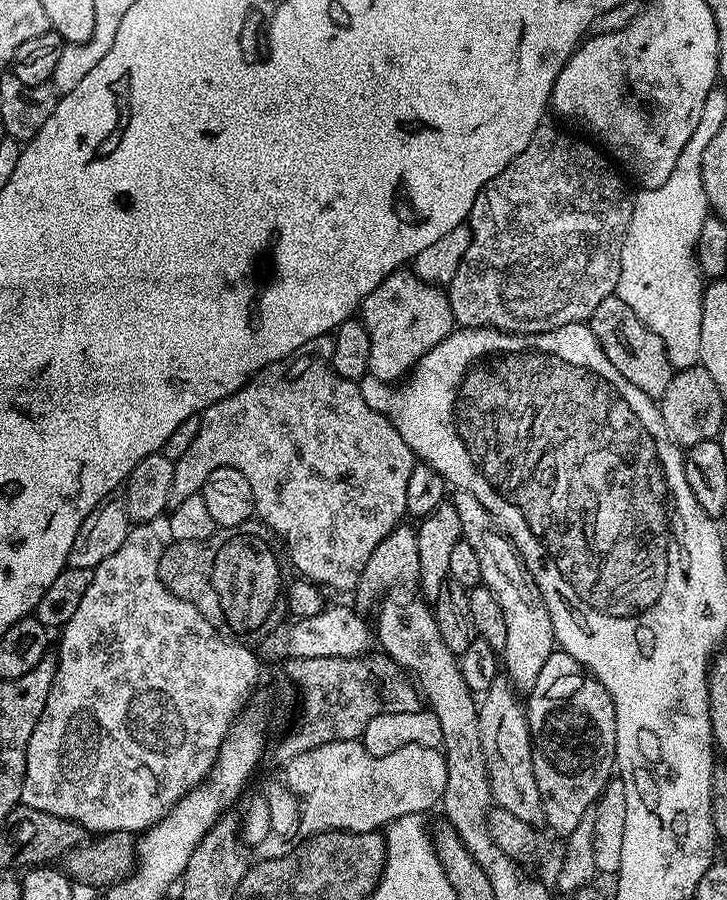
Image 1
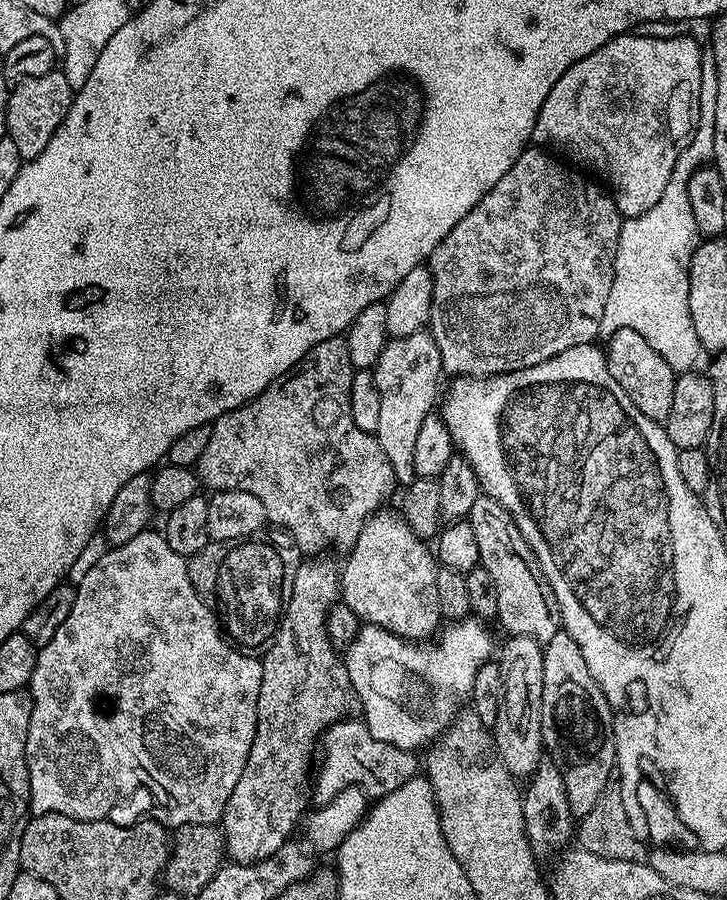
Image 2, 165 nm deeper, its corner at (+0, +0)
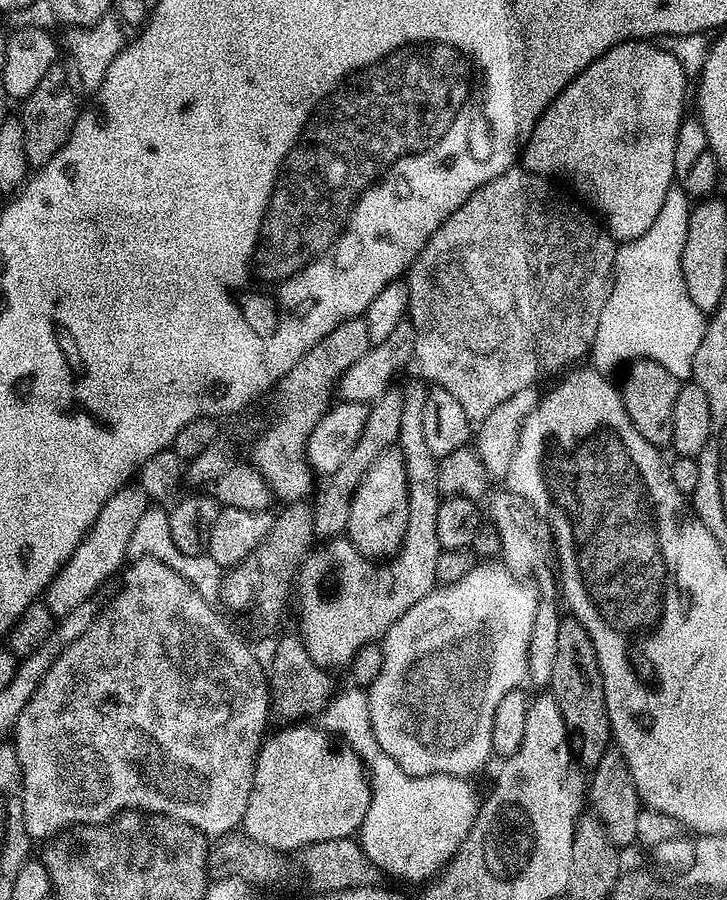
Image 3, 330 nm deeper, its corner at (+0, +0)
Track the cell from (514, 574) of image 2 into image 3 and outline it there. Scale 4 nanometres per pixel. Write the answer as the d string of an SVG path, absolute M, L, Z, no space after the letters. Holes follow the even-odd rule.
M511 490L503 491L493 491L486 500L487 519L496 527L500 539L502 563L517 578L523 577L523 572L532 572L531 579L539 595L544 598L555 597L555 592L556 595L558 592L558 580L554 575L553 565L552 568L548 565L548 556L550 560L554 552L553 541L549 539L548 524L536 513L534 506L526 502L526 498L514 494Z

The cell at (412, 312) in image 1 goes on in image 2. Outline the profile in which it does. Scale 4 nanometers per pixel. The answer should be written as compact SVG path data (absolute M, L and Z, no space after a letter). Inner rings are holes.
M421 330L414 334L406 334L405 336L397 336L389 339L388 345L382 350L382 354L378 358L376 367L374 369L374 375L376 377L376 385L378 386L378 418L376 419L376 430L375 438L378 442L378 446L382 446L383 452L386 454L386 458L390 458L390 466L394 466L394 474L396 475L397 485L407 486L412 483L413 480L417 479L416 471L414 470L414 445L416 445L418 439L418 429L422 427L422 422L426 422L428 416L433 415L435 406L438 404L438 396L436 400L436 391L440 388L440 376L442 377L442 369L440 367L440 355L438 354L438 346L434 342L431 331Z

